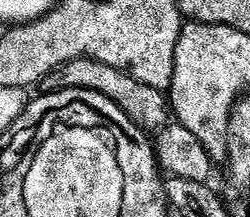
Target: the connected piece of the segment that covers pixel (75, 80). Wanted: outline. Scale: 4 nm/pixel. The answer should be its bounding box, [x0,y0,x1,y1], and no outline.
[36,59,172,133]

